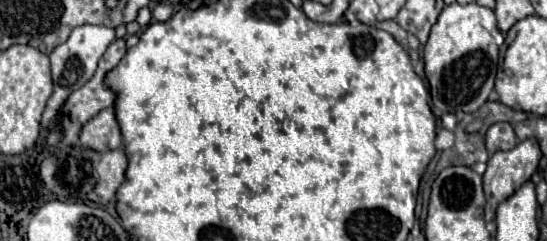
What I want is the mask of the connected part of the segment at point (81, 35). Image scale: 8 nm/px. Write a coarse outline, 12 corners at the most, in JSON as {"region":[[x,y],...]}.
{"region":[[76,27],[50,53],[54,93],[42,113],[48,127],[60,107],[96,73],[114,29]]}

